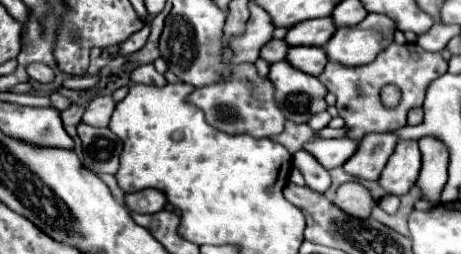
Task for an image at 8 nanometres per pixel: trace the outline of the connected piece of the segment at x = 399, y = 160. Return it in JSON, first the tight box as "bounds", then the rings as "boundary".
{"bounds":[380,140,422,196],"boundary":[[[400,140],[382,172],[380,184],[390,194],[402,196],[416,184],[420,168],[422,168],[422,154],[420,154],[418,142]]]}

